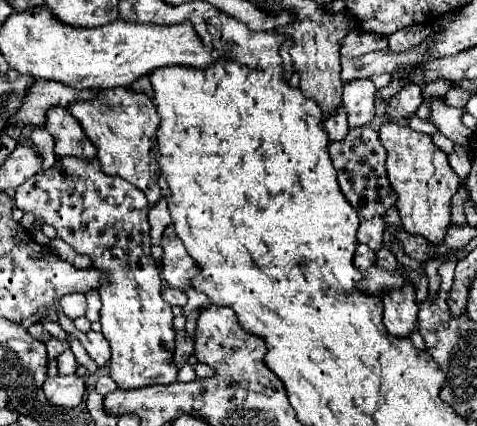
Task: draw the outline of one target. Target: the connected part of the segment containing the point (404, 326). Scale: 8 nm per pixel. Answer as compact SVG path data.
M406 282L400 288L394 288L382 294L384 302L384 326L392 336L406 338L418 322L418 306L414 302L414 286Z

